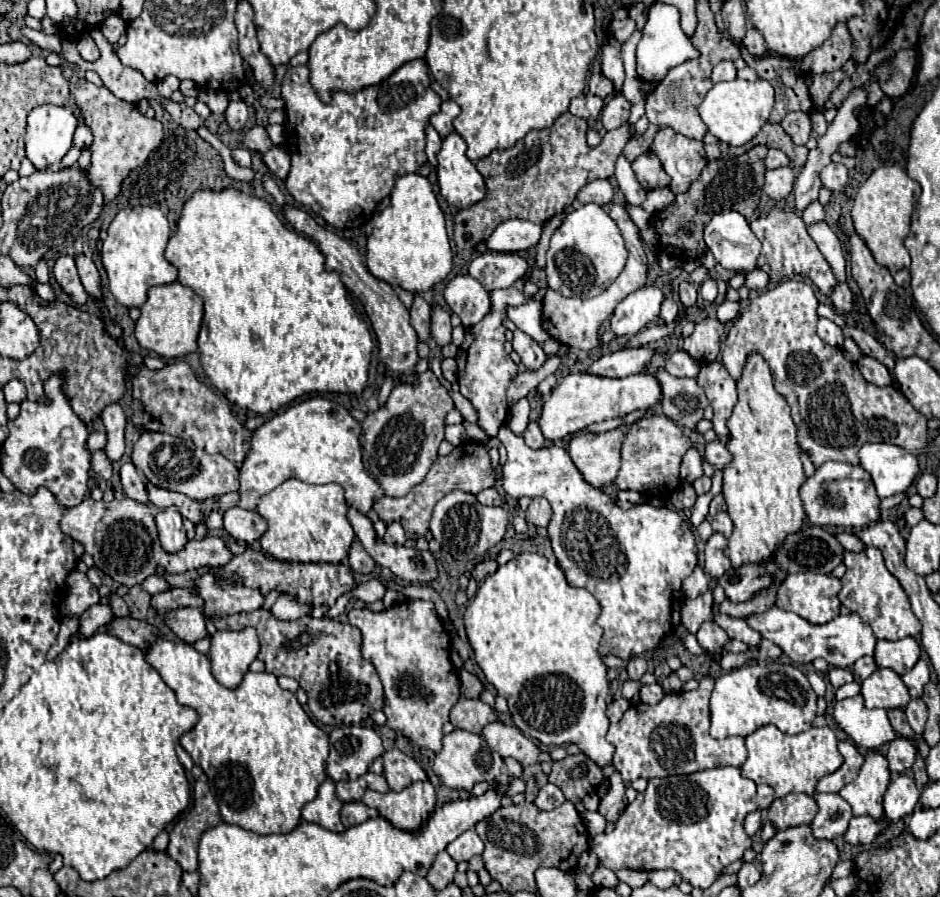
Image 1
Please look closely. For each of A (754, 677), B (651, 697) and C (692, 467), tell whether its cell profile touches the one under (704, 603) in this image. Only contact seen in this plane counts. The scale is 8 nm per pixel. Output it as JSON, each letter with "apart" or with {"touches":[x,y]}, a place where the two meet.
{"A":"apart","B":"apart","C":"apart"}

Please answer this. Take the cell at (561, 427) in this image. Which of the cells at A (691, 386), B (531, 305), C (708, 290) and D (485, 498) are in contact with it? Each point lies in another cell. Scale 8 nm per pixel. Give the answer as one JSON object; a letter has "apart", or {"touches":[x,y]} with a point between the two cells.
{"A":{"touches":[660,389]},"B":"apart","C":"apart","D":"apart"}

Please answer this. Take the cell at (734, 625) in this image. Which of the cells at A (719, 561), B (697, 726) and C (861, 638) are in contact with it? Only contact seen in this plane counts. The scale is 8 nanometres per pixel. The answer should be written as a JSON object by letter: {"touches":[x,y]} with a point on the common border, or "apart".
{"A":"apart","B":"apart","C":{"touches":[752,628]}}

